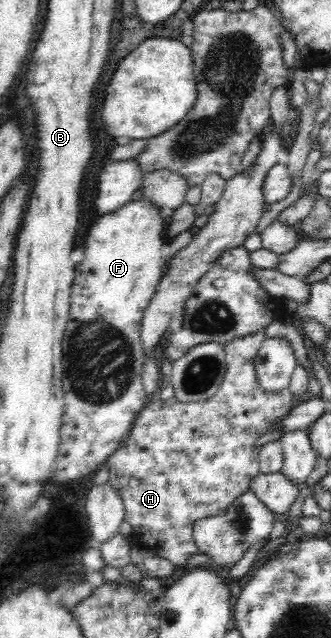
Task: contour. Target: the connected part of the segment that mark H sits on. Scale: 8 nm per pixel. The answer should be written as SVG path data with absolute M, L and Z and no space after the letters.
M257 329L249 335L237 337L228 341L224 345L224 352L226 353L227 373L225 379L221 384L220 390L215 394L213 399L205 401L205 403L178 403L175 399L167 399L167 401L161 401L156 395L151 397L149 403L145 405L144 409L139 413L133 427L123 441L121 448L113 452L106 461L106 466L109 471L109 484L113 487L113 490L117 491L125 508L124 520L133 527L133 534L137 535L139 544L143 547L149 547L151 551L161 557L169 560L175 566L185 566L188 558L198 553L192 537L192 525L197 519L203 519L207 515L221 515L229 503L233 501L238 495L243 495L249 490L250 482L260 475L259 470L259 458L258 449L255 448L255 442L266 432L271 432L274 429L275 423L281 422L282 417L289 414L293 407L294 397L291 396L289 388L278 391L276 394L263 394L257 386L257 378L255 378L255 370L253 365L253 359L258 351L259 345L263 343L265 338L265 329Z

